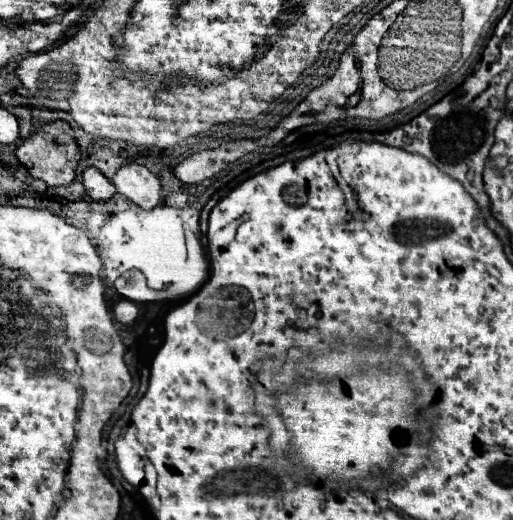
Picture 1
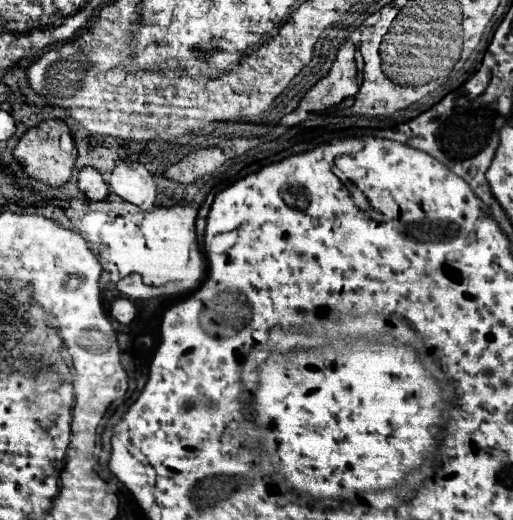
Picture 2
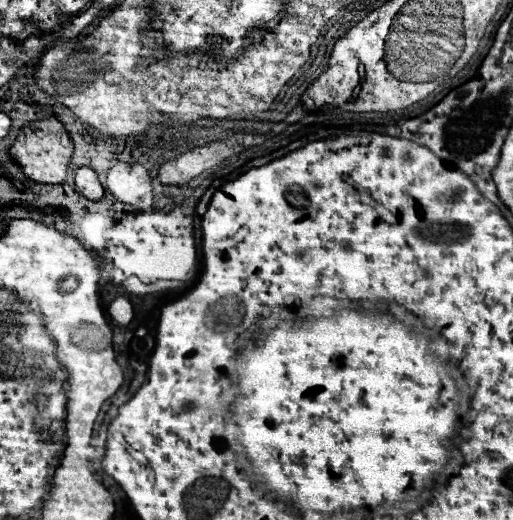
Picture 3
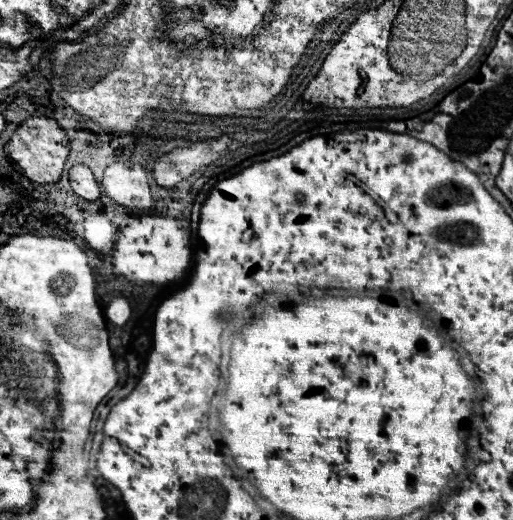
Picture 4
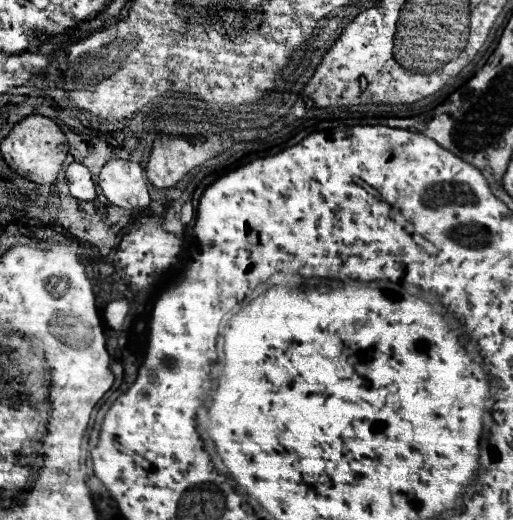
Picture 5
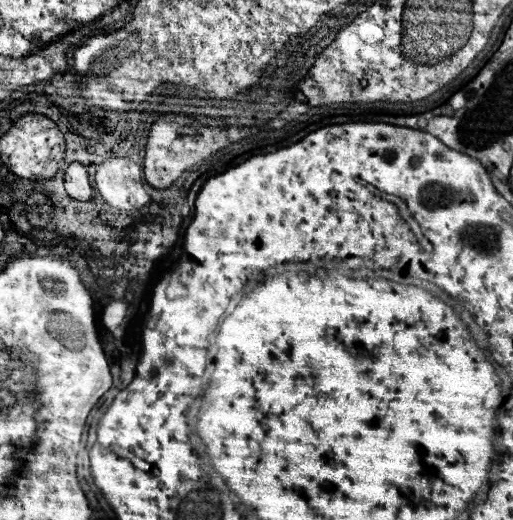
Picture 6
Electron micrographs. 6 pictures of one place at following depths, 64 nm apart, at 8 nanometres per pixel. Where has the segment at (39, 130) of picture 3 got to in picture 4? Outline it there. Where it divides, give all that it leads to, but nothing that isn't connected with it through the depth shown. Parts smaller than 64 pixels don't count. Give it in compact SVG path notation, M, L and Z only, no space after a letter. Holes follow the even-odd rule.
M28 118L22 122L12 136L12 140L4 148L6 156L20 168L20 172L38 184L54 184L60 180L64 164L70 154L70 140L66 138L66 132L58 126L52 118Z

